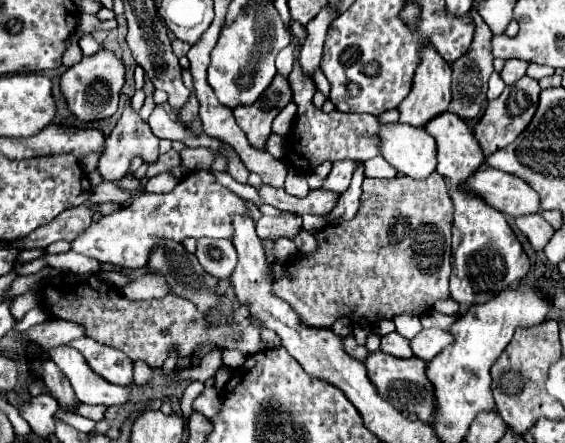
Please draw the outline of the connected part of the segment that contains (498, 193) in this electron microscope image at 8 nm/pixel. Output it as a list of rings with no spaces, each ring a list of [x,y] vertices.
[[[486,168],[472,174],[464,186],[480,194],[492,208],[508,216],[518,218],[540,212],[538,192],[532,190],[522,178],[516,178],[514,174],[496,168]]]

